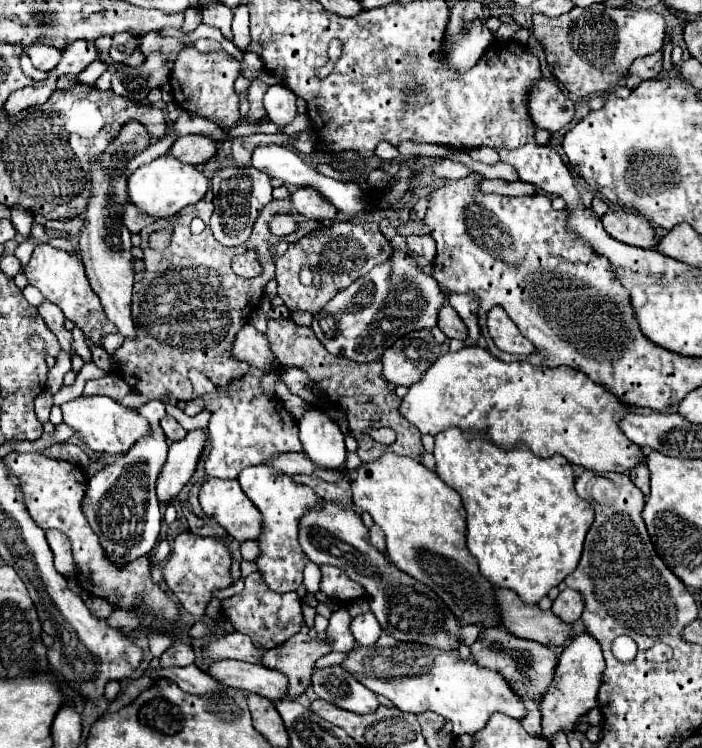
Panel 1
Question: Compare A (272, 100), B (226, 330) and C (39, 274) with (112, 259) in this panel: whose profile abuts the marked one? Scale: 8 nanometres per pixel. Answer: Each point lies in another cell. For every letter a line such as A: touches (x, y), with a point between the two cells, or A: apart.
A: apart
B: touches (131, 314)
C: touches (96, 293)

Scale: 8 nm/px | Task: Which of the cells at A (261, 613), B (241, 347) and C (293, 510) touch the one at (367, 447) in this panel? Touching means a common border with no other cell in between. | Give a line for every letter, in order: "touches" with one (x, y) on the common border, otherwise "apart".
A: apart
B: touches (270, 349)
C: apart

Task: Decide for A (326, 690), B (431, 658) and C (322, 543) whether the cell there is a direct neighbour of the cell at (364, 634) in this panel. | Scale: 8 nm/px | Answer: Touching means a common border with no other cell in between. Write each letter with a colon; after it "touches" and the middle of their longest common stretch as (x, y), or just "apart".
A: apart
B: touches (369, 645)
C: touches (376, 620)

